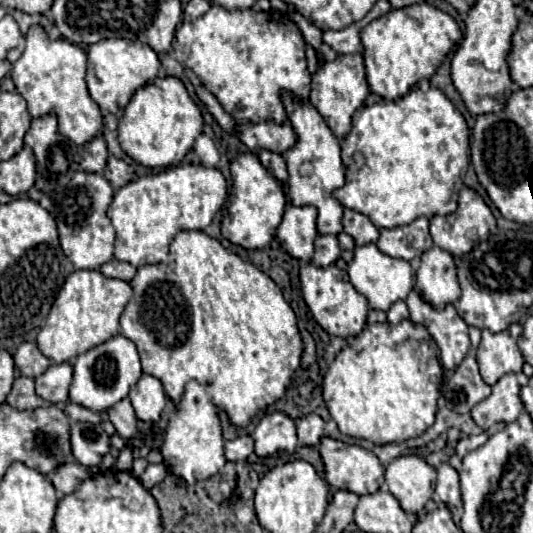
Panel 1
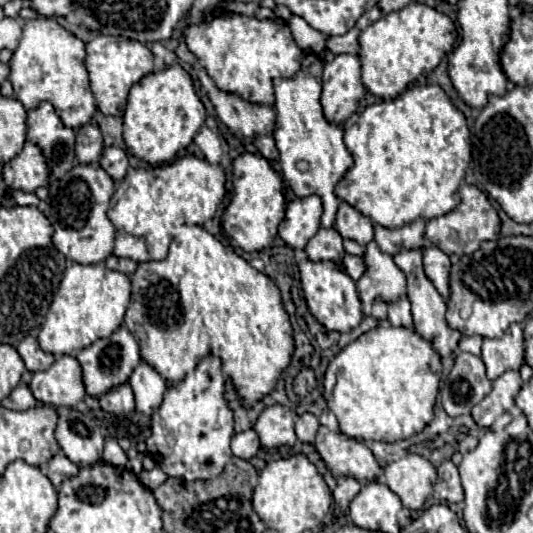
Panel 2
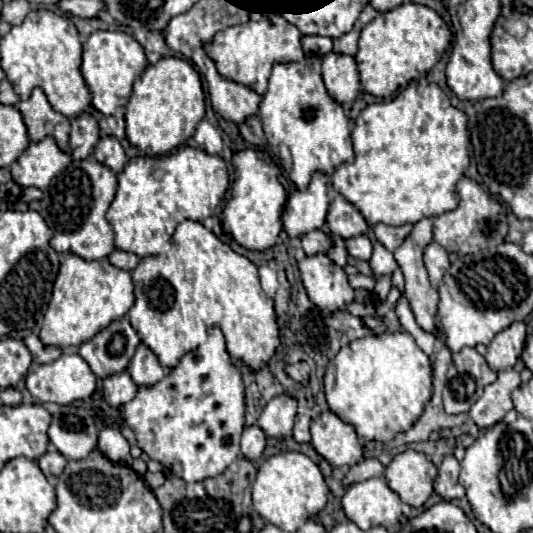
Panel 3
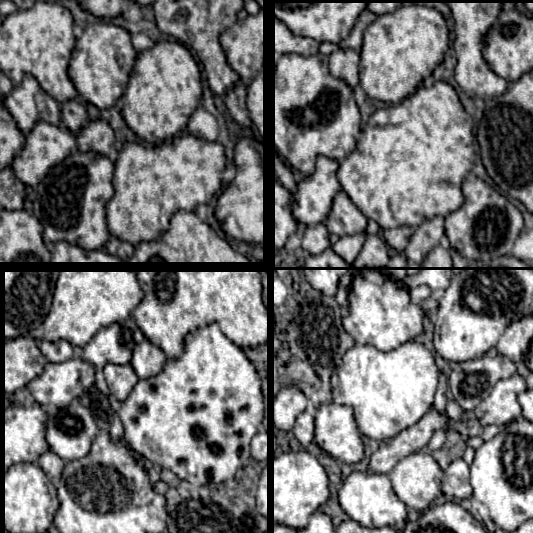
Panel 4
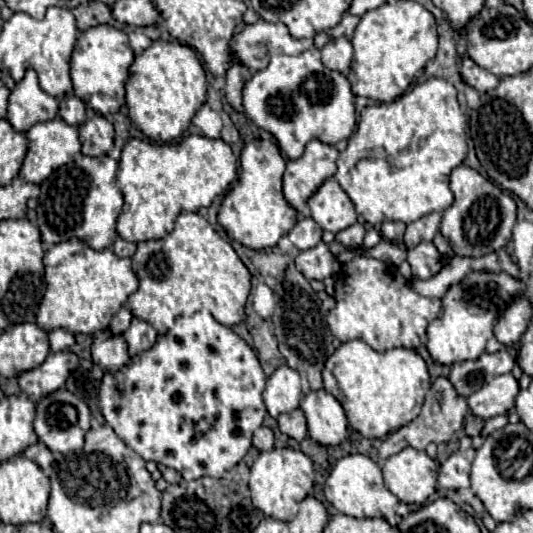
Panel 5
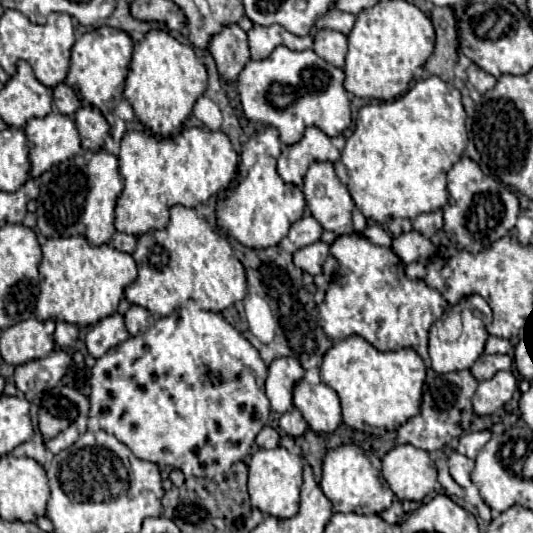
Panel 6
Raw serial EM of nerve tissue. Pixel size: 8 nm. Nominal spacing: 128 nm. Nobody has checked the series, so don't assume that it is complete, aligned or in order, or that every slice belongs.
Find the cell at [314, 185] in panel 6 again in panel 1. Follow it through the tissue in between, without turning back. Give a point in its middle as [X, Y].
[364, 233]

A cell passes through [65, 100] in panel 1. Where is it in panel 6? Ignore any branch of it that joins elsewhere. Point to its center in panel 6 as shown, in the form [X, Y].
[46, 48]

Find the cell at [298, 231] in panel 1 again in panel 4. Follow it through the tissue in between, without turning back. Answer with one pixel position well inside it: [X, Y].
[315, 193]

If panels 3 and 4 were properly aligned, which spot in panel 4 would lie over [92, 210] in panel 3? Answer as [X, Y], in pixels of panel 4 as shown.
[88, 205]

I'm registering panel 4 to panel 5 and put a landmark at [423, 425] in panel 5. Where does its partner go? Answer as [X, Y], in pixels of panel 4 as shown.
[430, 428]

